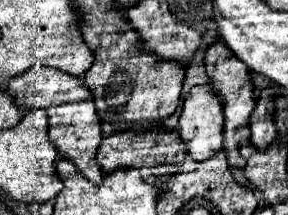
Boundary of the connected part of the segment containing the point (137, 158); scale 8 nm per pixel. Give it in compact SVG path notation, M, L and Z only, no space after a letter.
M151 129L131 135L131 131L119 131L105 137L97 149L97 161L103 171L113 173L119 167L135 167L141 171L143 179L151 185L161 185L163 177L175 171L175 165L183 163L187 157L187 147L181 143L177 129Z

